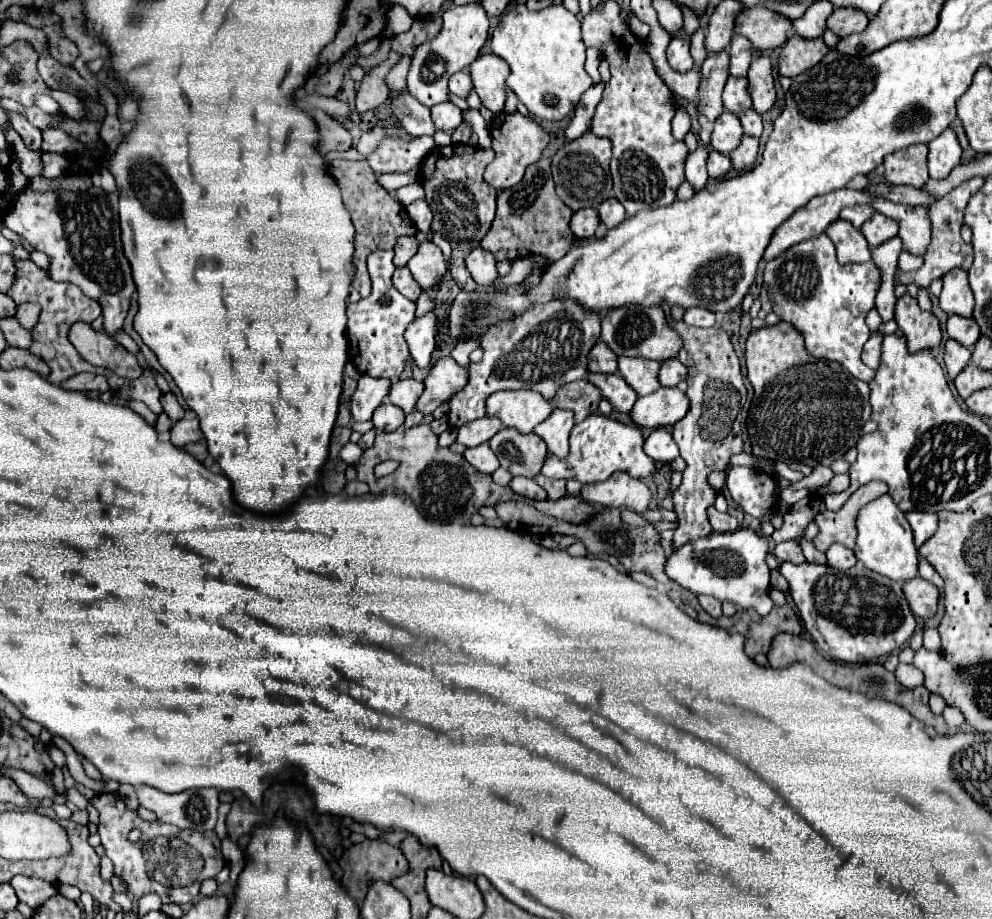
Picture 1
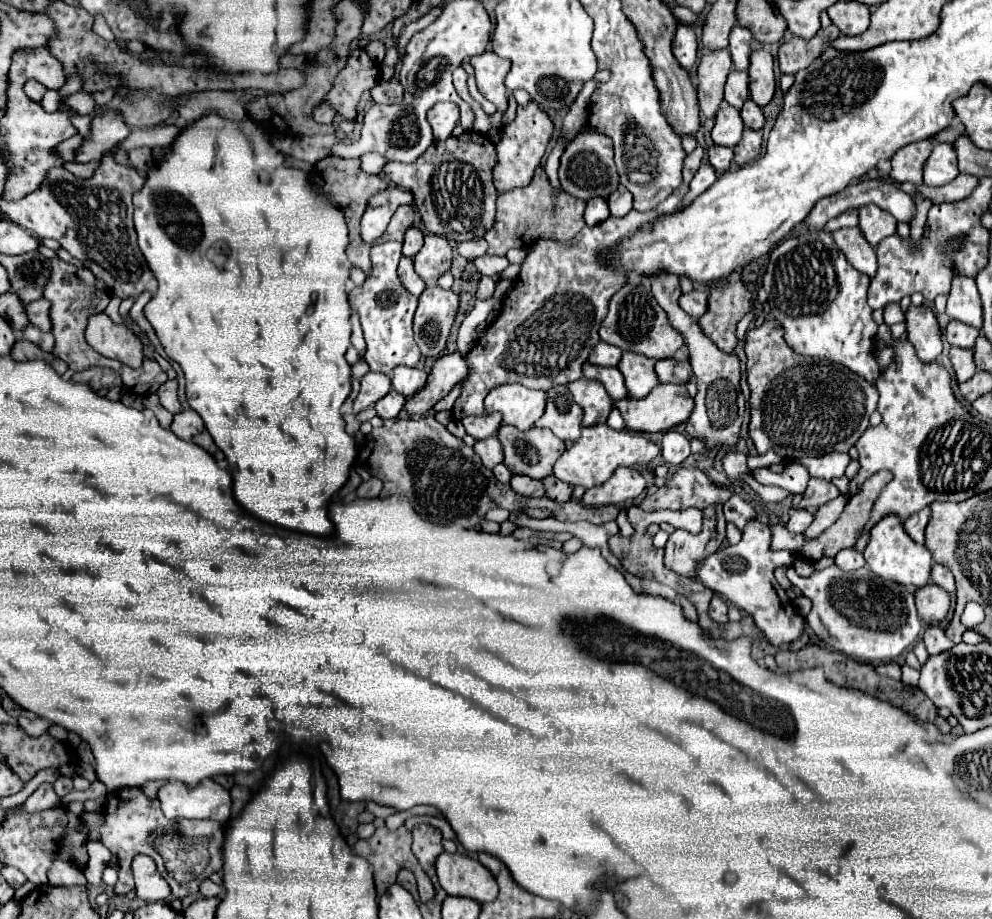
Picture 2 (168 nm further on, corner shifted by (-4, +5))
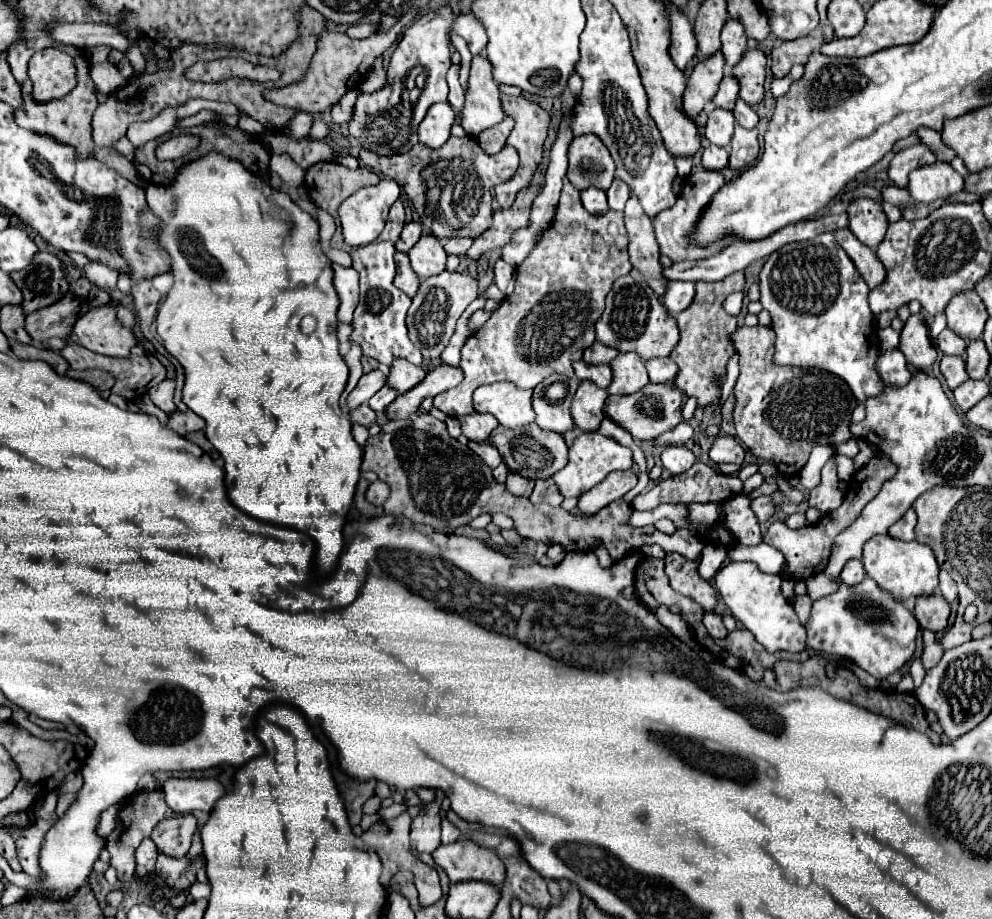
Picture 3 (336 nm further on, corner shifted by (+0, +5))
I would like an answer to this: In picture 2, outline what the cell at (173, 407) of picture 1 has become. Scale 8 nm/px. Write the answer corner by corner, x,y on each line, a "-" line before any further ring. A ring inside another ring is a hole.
166,381
160,389
158,389
158,397
160,403
170,411
170,413
178,413
182,409
180,401
178,401
178,383
174,381

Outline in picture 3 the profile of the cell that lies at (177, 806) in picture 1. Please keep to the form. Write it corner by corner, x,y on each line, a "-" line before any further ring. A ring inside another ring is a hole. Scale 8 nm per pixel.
168,777
162,785
166,803
176,813
206,811
210,813
216,799
224,795
224,785
216,779
194,779
194,777

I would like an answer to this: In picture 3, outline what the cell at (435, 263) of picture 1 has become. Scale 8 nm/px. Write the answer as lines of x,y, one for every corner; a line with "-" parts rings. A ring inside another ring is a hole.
424,233
420,241
406,253
412,269
420,279
438,275
446,269
446,253
440,241
432,233

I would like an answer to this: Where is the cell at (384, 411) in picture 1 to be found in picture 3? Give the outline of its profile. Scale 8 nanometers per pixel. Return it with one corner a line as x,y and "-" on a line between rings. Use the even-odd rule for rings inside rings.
384,385
384,387
370,399
370,407
380,413
380,411
384,411
396,397
398,397
398,391
396,391
396,389
390,389
388,385

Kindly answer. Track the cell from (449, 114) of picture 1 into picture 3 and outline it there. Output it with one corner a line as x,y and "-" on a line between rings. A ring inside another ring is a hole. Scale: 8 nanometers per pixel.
438,103
428,109
424,121
418,127
418,139
430,149
438,149
450,137
450,127
454,123
454,111
450,103

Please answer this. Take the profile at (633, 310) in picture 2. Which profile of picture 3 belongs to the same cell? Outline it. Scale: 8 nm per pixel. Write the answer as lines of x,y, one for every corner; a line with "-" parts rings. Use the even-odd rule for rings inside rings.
630,271
628,275
614,281
610,293
606,295
606,309
594,323
594,329
596,341
602,345
610,345
618,351
634,351
642,359
668,357
670,349
678,343
676,319
668,313
660,297
636,271

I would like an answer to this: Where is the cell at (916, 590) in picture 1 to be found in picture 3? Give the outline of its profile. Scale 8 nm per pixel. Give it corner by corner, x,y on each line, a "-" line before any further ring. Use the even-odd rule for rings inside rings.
934,595
934,597
918,597
916,599
916,609
914,615
920,623
920,627
930,629
934,633
946,629
948,625
948,617
950,617
950,605
946,603
946,599
942,595

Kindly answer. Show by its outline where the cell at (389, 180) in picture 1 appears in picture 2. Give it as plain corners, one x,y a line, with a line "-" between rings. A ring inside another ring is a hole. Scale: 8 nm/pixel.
366,153
360,157
360,165
366,173
372,173
372,175
384,175
384,165
386,165
386,159
378,153

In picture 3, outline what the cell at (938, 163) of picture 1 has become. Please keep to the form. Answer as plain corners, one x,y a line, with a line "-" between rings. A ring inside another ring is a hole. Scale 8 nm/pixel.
934,163
910,173
906,185
910,197
918,203
932,203
936,199
946,199
964,189
964,177
954,171
948,163

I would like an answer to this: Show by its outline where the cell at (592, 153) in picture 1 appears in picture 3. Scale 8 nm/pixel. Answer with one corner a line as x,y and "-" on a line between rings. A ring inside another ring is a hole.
582,135
582,137
572,139
572,143
568,147
568,177
570,177
572,185
578,185
580,191
584,191
592,185
606,191
612,185
614,161
598,135

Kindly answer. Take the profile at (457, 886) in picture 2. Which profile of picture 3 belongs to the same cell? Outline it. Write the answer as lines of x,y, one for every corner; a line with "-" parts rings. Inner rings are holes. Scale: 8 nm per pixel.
458,839
450,845
440,845
434,851
434,861
446,871
452,883
486,881
492,885
502,885
506,877
506,869
498,859
498,853
470,839

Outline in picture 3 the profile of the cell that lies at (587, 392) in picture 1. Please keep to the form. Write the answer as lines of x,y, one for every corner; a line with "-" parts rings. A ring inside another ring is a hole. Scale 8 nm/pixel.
582,381
572,399
572,419
582,431
598,431
604,419
604,403
608,393
592,381

